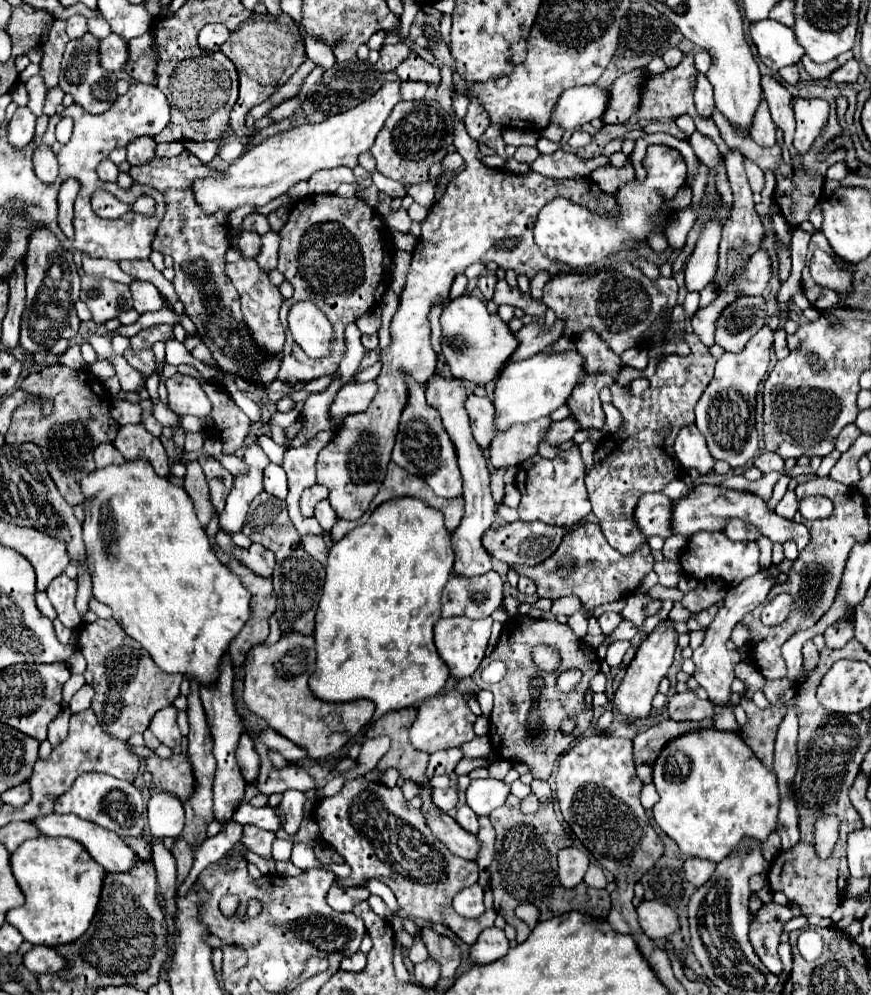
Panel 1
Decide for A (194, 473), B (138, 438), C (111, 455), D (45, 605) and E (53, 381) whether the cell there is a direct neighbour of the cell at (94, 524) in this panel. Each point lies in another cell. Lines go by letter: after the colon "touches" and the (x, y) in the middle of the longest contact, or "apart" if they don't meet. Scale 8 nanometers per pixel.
A: touches (193, 507)
B: touches (148, 463)
C: touches (110, 465)
D: apart
E: touches (80, 485)

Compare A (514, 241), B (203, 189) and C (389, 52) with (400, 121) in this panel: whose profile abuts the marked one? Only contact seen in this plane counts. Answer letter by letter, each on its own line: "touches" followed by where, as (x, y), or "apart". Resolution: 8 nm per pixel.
A: touches (450, 116)
B: touches (383, 124)
C: apart

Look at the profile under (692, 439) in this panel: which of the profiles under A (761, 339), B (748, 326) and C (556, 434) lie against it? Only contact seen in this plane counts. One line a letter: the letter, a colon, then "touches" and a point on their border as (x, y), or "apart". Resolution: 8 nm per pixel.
A: touches (705, 441)
B: apart
C: apart

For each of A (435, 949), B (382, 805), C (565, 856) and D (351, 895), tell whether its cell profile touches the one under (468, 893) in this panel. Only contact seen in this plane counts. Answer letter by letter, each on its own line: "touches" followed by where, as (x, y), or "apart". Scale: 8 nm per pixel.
A: apart
B: touches (461, 890)
C: apart
D: apart

